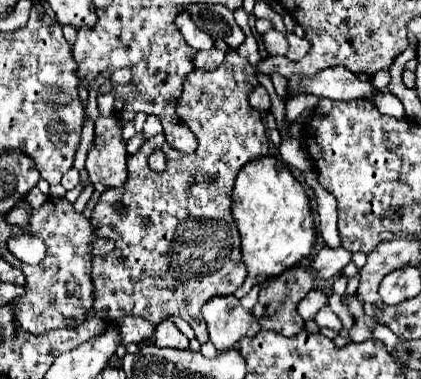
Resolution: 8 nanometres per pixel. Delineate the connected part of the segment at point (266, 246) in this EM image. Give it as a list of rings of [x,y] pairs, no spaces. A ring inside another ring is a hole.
[[[258,157],[240,169],[232,191],[232,215],[242,237],[242,257],[248,267],[244,283],[234,293],[238,299],[264,279],[276,277],[310,257],[316,243],[316,231],[308,195],[302,183],[276,157]]]

